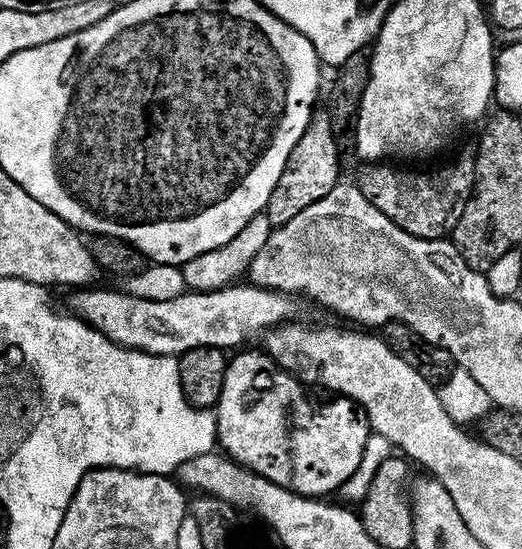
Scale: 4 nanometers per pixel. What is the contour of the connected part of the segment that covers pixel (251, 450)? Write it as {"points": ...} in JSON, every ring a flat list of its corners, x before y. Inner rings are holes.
{"points":[[267,353,239,354,228,363,226,384,215,411,219,449,239,466,305,498,320,500,328,496,324,494,335,495,358,471,366,451,370,427,363,410,348,398,341,397,332,400,336,402,324,402,319,406,308,399,305,383,284,373]]}

